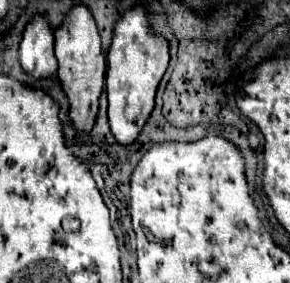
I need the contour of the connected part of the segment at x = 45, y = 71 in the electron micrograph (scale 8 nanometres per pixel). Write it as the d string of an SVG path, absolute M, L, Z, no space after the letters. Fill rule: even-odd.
M36 16L24 30L20 42L20 66L36 80L56 76L54 32L44 16Z

